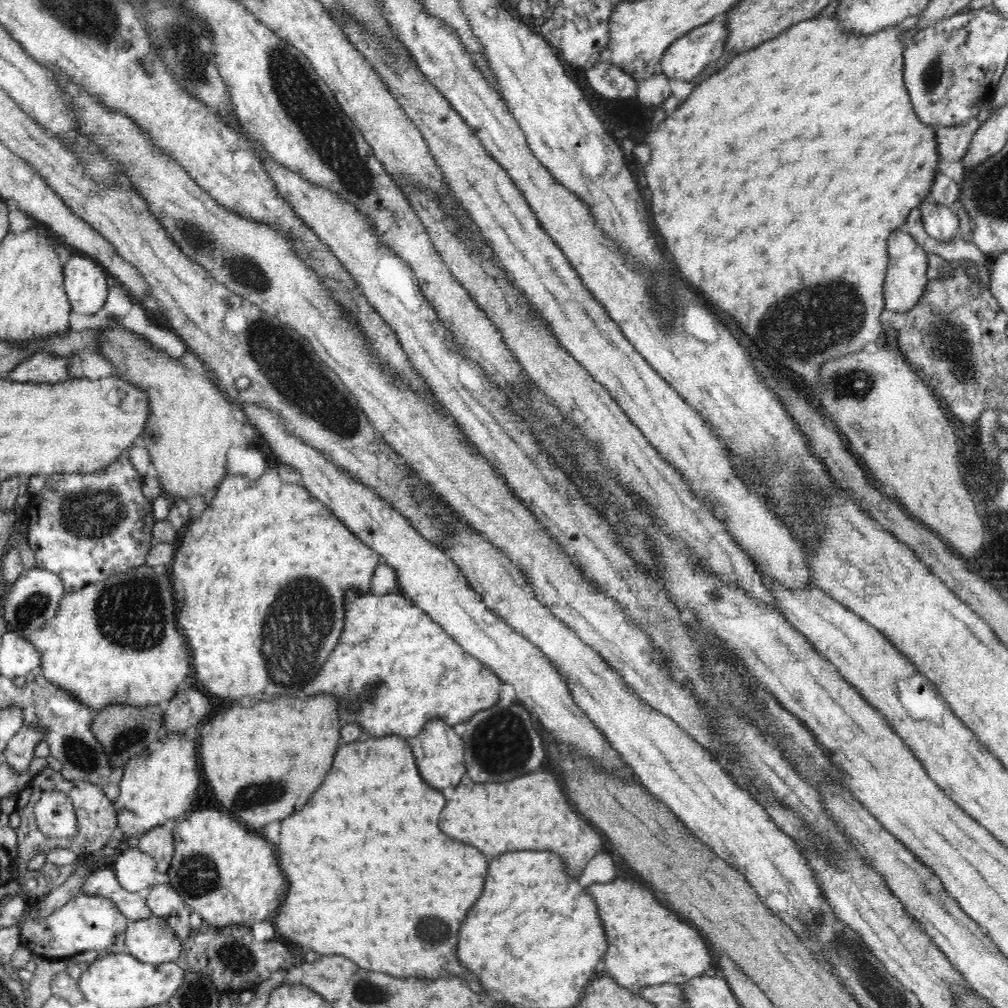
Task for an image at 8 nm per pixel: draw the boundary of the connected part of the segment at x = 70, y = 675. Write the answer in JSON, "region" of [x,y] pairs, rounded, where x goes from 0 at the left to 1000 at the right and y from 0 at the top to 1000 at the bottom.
{"region":[[[137,562],[127,564],[127,567],[112,569],[107,575],[85,581],[82,585],[66,588],[60,596],[56,611],[46,617],[43,625],[28,631],[28,635],[42,646],[40,666],[44,667],[44,672],[78,690],[79,695],[94,707],[109,697],[164,699],[188,671],[190,647],[177,625],[171,587],[173,579],[167,567],[155,567],[155,564],[153,562]]]}

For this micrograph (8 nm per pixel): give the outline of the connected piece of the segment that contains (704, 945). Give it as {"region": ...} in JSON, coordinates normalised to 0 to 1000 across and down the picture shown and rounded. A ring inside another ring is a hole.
{"region":[[[613,871],[605,877],[585,879],[583,886],[591,887],[591,895],[595,895],[595,907],[599,911],[599,919],[603,919],[603,933],[607,938],[599,950],[599,965],[607,967],[615,977],[623,981],[635,982],[643,978],[659,976],[677,977],[685,970],[698,968],[700,962],[711,959],[711,944],[704,938],[702,933],[696,931],[688,917],[685,917],[676,909],[673,911],[669,903],[655,897],[647,883],[627,871]]]}

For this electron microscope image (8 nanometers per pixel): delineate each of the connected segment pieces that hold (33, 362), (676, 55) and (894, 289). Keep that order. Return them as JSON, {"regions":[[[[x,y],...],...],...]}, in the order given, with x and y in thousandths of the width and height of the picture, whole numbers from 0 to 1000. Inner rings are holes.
{"regions":[[[[44,350],[32,353],[16,363],[8,371],[12,379],[57,380],[67,377],[71,373],[66,364],[66,358],[57,353],[47,353]]],[[[704,21],[702,24],[690,27],[683,34],[673,38],[671,42],[663,47],[656,60],[655,71],[663,78],[690,81],[701,74],[716,60],[719,49],[719,38],[721,37],[721,24],[719,22]]],[[[895,227],[887,228],[881,236],[881,268],[877,282],[876,293],[878,296],[876,308],[897,312],[903,310],[917,292],[921,282],[921,255],[915,245]]]]}

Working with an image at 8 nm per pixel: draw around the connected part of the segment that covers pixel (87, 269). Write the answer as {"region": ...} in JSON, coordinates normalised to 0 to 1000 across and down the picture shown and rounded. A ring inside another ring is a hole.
{"region":[[[74,249],[63,259],[63,284],[76,313],[95,313],[109,290],[106,270]]]}

